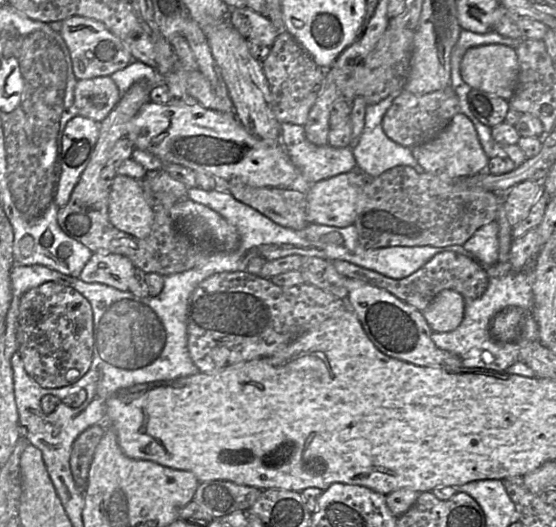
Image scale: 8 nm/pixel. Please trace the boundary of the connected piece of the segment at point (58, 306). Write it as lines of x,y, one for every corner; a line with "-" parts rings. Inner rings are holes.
46,282
25,292
19,304
16,337
18,350
28,375
43,388
74,384
89,370
93,359
93,312
89,301
73,288

